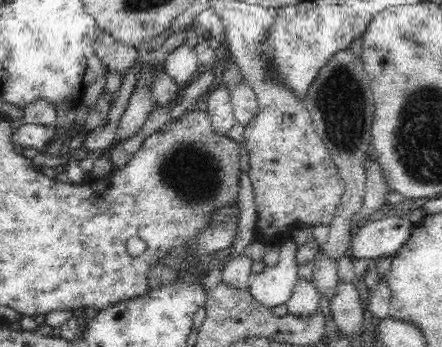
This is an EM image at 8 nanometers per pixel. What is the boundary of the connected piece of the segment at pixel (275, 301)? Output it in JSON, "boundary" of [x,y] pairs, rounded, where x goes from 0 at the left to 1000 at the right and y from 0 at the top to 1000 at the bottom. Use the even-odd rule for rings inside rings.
{"boundary":[[[658,692],[633,706],[633,758],[624,769],[602,769],[597,787],[566,793],[563,839],[595,882],[620,888],[647,879],[665,844],[674,769],[665,738],[670,703]]]}

